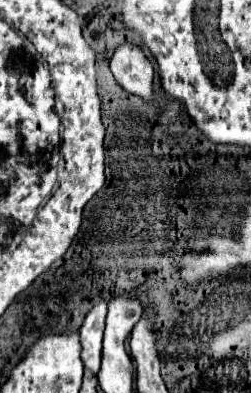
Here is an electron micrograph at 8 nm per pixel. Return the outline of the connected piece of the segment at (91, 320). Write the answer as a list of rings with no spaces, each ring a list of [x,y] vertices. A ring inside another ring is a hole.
[[[99,301],[85,317],[81,325],[81,345],[83,345],[83,363],[93,373],[99,371],[101,365],[101,339],[107,317],[107,301]]]

